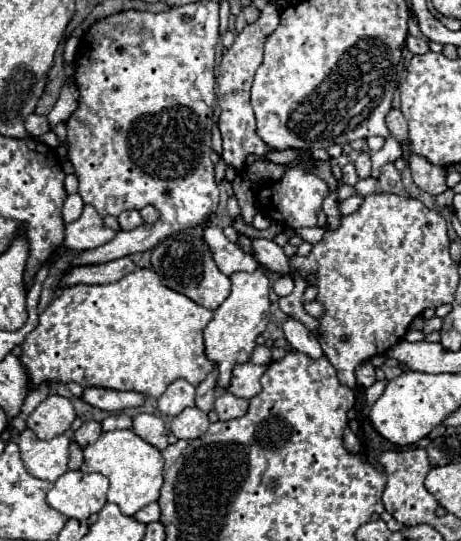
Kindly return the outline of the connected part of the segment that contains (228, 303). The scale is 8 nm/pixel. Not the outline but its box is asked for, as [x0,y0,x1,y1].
[205,268,269,390]

